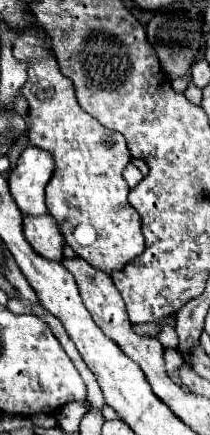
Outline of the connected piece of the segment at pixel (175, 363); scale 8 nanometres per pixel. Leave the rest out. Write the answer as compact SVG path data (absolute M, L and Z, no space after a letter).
M166 349L164 351L164 363L166 363L166 371L174 373L182 367L182 355L178 355L178 349Z

